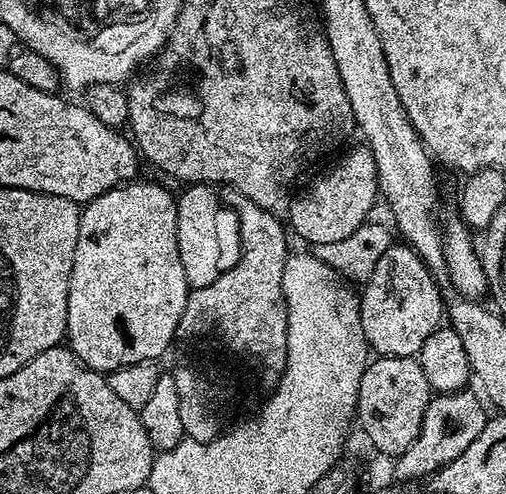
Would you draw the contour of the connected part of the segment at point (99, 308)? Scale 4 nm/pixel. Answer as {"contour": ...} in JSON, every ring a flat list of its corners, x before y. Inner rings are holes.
{"contour":[[131,180,123,185,112,188,81,207,80,232,76,240,76,252,72,264,72,280,68,288,68,324,66,325,65,341,68,349,78,357,90,370,109,372,119,370,128,364,140,364,140,360,161,359,161,354,170,346,170,341,178,334,180,316,186,307,188,287,184,276,184,264,180,264,180,248,176,244,176,208,178,203,175,195,169,194,162,186,154,182]]}

